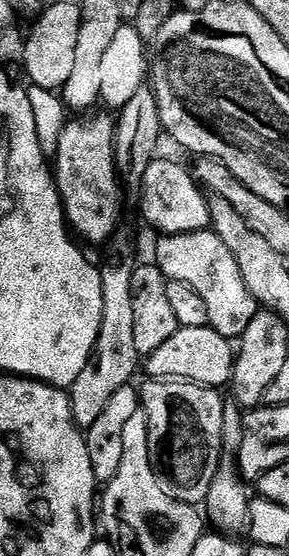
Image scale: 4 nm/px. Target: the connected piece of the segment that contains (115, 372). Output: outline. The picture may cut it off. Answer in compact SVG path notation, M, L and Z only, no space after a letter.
M128 242L111 243L104 266L99 267L102 276L102 325L90 360L80 376L68 388L72 418L81 429L87 430L102 414L111 396L119 388L129 385L134 372L139 371L142 356L137 352L134 339L134 304L132 277L138 265L136 254Z

